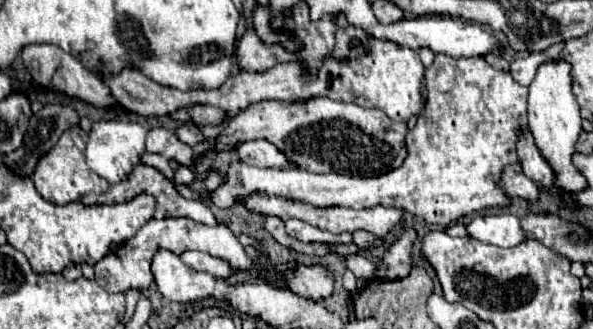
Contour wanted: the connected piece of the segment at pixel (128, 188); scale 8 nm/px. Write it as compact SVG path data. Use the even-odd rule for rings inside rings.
M136 165L134 167L134 171L130 173L130 177L126 179L126 181L122 181L122 183L118 183L118 185L104 185L102 187L102 191L108 191L110 193L110 189L114 189L116 187L116 203L124 203L124 201L130 201L130 199L134 199L136 195L140 195L140 193L150 193L150 195L154 195L156 197L156 213L154 213L154 217L156 219L166 219L166 217L190 217L190 219L194 219L194 221L200 221L200 223L206 223L206 225L216 225L218 221L214 219L214 215L212 215L212 211L210 211L210 207L208 205L204 205L204 203L200 203L200 201L188 201L188 199L184 199L176 189L174 189L174 185L158 171L158 169L154 169L154 167L148 167L148 165Z

